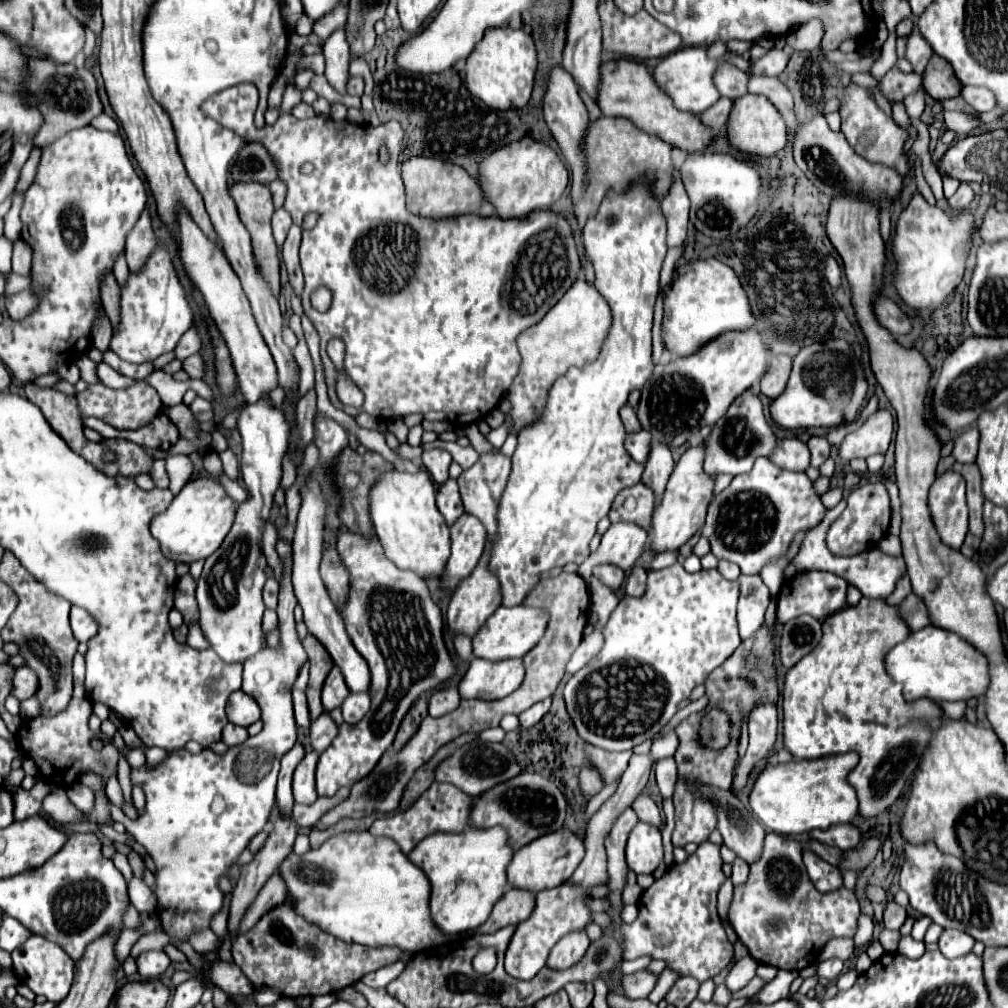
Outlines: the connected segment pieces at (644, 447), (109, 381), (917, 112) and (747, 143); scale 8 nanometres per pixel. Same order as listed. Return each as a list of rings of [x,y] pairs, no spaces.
[[[639,430],[639,432],[629,432],[625,436],[625,448],[631,454],[631,458],[635,462],[645,462],[647,454],[649,454],[649,442],[651,442],[651,434],[647,430]]]
[[[101,362],[101,364],[97,364],[97,376],[99,376],[99,380],[101,380],[101,384],[105,384],[105,386],[109,386],[109,388],[127,388],[127,386],[131,386],[135,380],[131,380],[131,378],[125,378],[125,376],[121,376],[121,374],[117,374],[111,366],[107,366],[105,362]]]
[[[925,90],[905,98],[905,110],[911,118],[919,118],[923,114],[923,108],[925,108]]]
[[[745,94],[735,100],[733,114],[729,116],[727,132],[729,132],[729,142],[735,148],[749,154],[773,156],[787,146],[787,126],[783,116],[765,96],[757,96],[757,94]]]

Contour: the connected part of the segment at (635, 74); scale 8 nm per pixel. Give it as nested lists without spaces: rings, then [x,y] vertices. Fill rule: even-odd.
[[[619,60],[619,62],[605,62],[601,66],[601,104],[605,116],[621,116],[635,122],[641,130],[653,132],[655,136],[663,138],[665,142],[685,150],[687,154],[707,152],[713,148],[715,132],[709,130],[701,122],[701,118],[693,112],[679,110],[673,100],[657,86],[653,72],[639,62],[633,60]]]

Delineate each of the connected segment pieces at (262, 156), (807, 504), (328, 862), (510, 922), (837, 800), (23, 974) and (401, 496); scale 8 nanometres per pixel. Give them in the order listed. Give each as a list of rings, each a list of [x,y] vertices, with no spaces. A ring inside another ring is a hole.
[[[251,142],[239,150],[235,164],[231,166],[233,180],[255,180],[269,184],[277,178],[277,164],[263,144]]]
[[[757,458],[755,466],[749,474],[735,476],[731,480],[731,484],[727,486],[727,490],[723,490],[719,496],[713,498],[713,502],[709,504],[707,522],[705,522],[701,534],[711,542],[711,552],[719,560],[735,562],[743,574],[759,574],[761,566],[769,558],[785,554],[793,536],[799,530],[817,526],[823,520],[825,512],[827,512],[827,508],[821,504],[821,498],[813,492],[811,480],[807,478],[805,472],[789,472],[779,466],[773,466],[773,462],[769,462],[769,458]]]
[[[349,832],[337,834],[329,838],[319,850],[311,850],[303,856],[289,854],[279,866],[285,884],[289,888],[289,896],[297,902],[297,910],[309,918],[309,922],[317,922],[325,932],[345,940],[357,942],[371,948],[395,946],[403,952],[419,952],[437,944],[445,944],[451,938],[431,920],[429,898],[431,884],[405,854],[401,854],[399,846],[389,838],[373,838],[369,832]]]
[[[509,888],[505,898],[501,898],[501,902],[497,902],[497,906],[493,908],[489,920],[477,928],[477,934],[491,934],[505,926],[517,926],[519,922],[529,918],[533,910],[535,910],[535,894],[531,894],[529,890]]]
[[[833,754],[817,760],[791,760],[785,764],[765,764],[749,792],[749,810],[763,824],[781,836],[797,836],[813,828],[847,824],[857,814],[857,796],[847,782],[847,774],[857,766],[857,754]]]
[[[31,936],[11,954],[13,954],[13,972],[17,980],[27,984],[35,994],[41,994],[49,1002],[55,1002],[55,1004],[59,1004],[69,994],[69,988],[73,984],[75,962],[59,946],[53,946],[53,942],[41,936]]]
[[[389,470],[389,472],[379,474],[379,478],[373,482],[371,492],[369,492],[369,512],[371,512],[371,522],[377,532],[377,538],[385,550],[385,556],[397,568],[411,570],[419,574],[421,578],[425,576],[435,578],[441,574],[449,558],[449,528],[445,526],[445,520],[441,518],[441,512],[435,506],[435,486],[427,470],[419,470],[415,474]]]

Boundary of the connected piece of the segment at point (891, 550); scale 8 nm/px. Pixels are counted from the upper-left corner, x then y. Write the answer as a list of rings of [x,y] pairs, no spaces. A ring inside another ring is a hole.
[[[887,534],[887,536],[885,536],[877,546],[879,546],[883,552],[887,552],[887,554],[895,556],[902,554],[901,542],[898,536]]]

